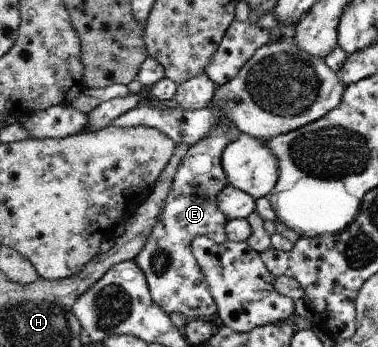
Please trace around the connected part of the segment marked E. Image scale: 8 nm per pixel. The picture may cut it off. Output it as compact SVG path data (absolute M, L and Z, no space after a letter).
M210 106L210 109L215 114L215 117L219 119L219 123L215 124L215 129L209 137L206 137L197 145L190 146L186 156L180 161L169 190L169 195L164 201L161 217L150 231L144 248L134 259L141 273L144 273L152 300L168 315L177 312L183 314L187 319L207 318L217 313L217 306L210 294L205 276L202 274L199 262L192 254L191 243L196 236L207 236L218 244L224 244L227 241L227 236L224 232L224 225L226 225L227 220L217 203L219 194L228 185L221 165L221 156L224 149L233 140L236 140L240 134L240 131L233 125L233 122L224 118L213 106Z

